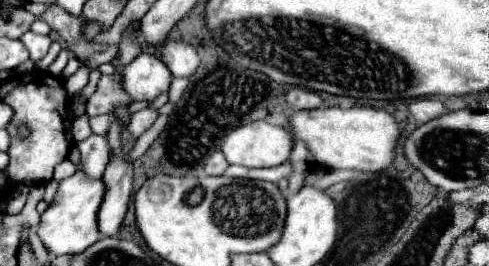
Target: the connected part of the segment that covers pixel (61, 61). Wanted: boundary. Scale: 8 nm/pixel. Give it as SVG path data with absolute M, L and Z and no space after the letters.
M62 49L55 61L49 66L48 72L52 76L59 77L67 65L71 55L72 54L68 49Z

